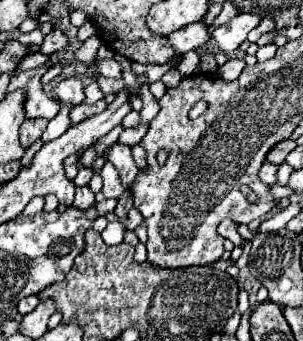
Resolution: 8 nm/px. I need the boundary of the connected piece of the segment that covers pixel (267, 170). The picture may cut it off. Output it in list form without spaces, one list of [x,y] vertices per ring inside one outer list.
[[[265,160],[265,164],[259,168],[259,180],[263,180],[265,184],[275,184],[275,174],[277,174],[277,164]]]

